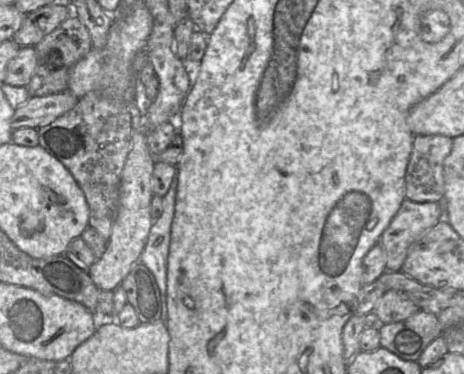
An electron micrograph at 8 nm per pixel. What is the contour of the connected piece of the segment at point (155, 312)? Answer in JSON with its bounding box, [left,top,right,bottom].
[121,263,161,323]

